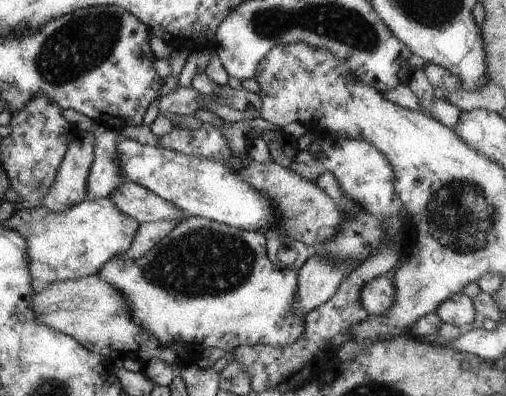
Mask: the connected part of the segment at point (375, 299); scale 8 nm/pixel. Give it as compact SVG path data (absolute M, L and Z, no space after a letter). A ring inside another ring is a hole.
M378 276L362 286L359 296L369 315L383 314L394 303L395 287L385 276Z

